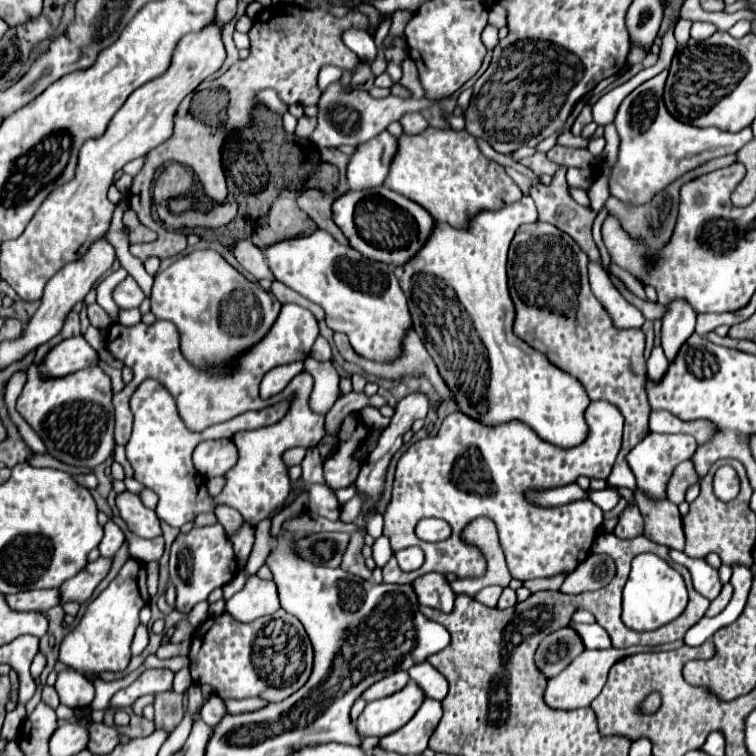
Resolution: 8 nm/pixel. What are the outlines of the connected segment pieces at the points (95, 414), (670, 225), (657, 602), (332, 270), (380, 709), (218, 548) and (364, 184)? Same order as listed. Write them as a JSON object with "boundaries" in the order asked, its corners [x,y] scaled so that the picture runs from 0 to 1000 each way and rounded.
{"boundaries":[[[[45,479],[37,487],[37,505],[24,524],[21,542],[58,582],[63,601],[85,614],[122,622],[151,595],[148,511],[146,497],[135,487],[106,489],[82,500],[58,500]]],[[[952,206],[952,209],[947,209],[947,212],[931,214],[931,217],[926,217],[926,222],[918,222],[918,225],[907,228],[905,233],[894,235],[889,243],[884,243],[876,254],[870,254],[870,257],[868,257],[860,267],[854,267],[854,270],[833,272],[833,270],[828,270],[828,267],[823,267],[823,265],[807,259],[804,267],[802,267],[804,283],[815,286],[815,288],[820,291],[820,296],[825,299],[825,304],[831,304],[836,312],[841,312],[841,315],[854,315],[857,323],[860,323],[860,328],[873,328],[873,325],[878,325],[878,323],[884,320],[884,315],[889,312],[889,304],[892,304],[892,296],[894,296],[894,283],[897,283],[897,251],[899,251],[899,246],[902,246],[905,241],[915,238],[915,235],[923,235],[923,233],[937,230],[937,228],[942,228],[942,225],[966,220],[966,217],[971,217],[971,214],[974,214],[971,206]]],[[[841,735],[823,786],[823,823],[844,836],[868,833],[894,820],[910,799],[910,780],[899,757],[894,757],[873,735]]],[[[418,304],[410,312],[386,315],[378,320],[370,320],[365,325],[357,325],[349,331],[349,339],[354,344],[354,352],[360,354],[365,370],[376,373],[386,384],[397,386],[407,397],[423,402],[431,413],[431,429],[442,439],[455,439],[463,447],[466,460],[471,468],[495,476],[495,479],[521,479],[534,466],[534,447],[540,444],[540,437],[545,437],[545,415],[540,410],[537,392],[513,349],[495,347],[481,341],[476,333],[471,333],[463,325],[447,323],[434,307]]],[[[542,899],[534,913],[508,923],[508,926],[495,926],[484,931],[481,942],[476,944],[471,960],[474,971],[481,974],[497,974],[505,976],[511,971],[519,971],[529,966],[556,937],[561,926],[561,915],[556,907]]],[[[294,693],[254,698],[249,706],[238,706],[225,728],[225,770],[233,778],[233,807],[249,812],[262,796],[272,794],[280,780],[302,772],[315,757],[315,743],[307,728],[307,717],[299,709]]],[[[508,175],[492,188],[474,193],[460,217],[460,243],[466,251],[500,249],[511,241],[516,217],[526,198],[526,183]]]]}

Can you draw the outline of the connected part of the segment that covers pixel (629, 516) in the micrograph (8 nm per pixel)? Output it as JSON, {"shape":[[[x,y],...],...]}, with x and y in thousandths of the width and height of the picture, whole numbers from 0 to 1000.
{"shape":[[[841,664],[829,668],[823,680],[817,683],[817,693],[812,698],[812,709],[823,712],[823,714],[833,714],[841,712],[852,704],[852,685],[847,680]]]}

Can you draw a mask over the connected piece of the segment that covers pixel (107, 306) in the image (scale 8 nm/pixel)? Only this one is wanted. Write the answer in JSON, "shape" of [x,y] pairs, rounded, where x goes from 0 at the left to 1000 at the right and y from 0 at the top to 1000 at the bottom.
{"shape":[[[159,354],[159,357],[148,360],[146,365],[140,365],[140,368],[127,378],[127,386],[130,386],[127,399],[140,410],[140,415],[143,415],[146,423],[148,423],[148,429],[156,426],[156,415],[159,415],[159,407],[153,405],[153,399],[151,399],[151,394],[148,394],[148,384],[151,384],[167,365],[169,365],[169,360],[167,360],[164,354]]]}

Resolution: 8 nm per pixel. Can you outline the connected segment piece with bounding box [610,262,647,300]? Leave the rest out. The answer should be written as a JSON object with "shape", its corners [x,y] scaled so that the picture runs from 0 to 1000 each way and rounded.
{"shape":[[[808,347],[807,349],[808,358],[812,364],[817,365],[828,378],[831,378],[831,382],[844,392],[845,394],[851,397],[856,397],[851,377],[847,372],[839,368],[836,362],[833,362],[831,358],[823,356],[813,348]]]}

